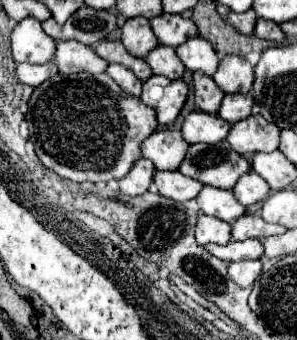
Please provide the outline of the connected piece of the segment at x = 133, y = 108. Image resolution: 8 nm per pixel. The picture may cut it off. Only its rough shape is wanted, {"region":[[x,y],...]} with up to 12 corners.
{"region":[[57,74],[25,120],[41,164],[123,178],[157,130],[107,74]]}

